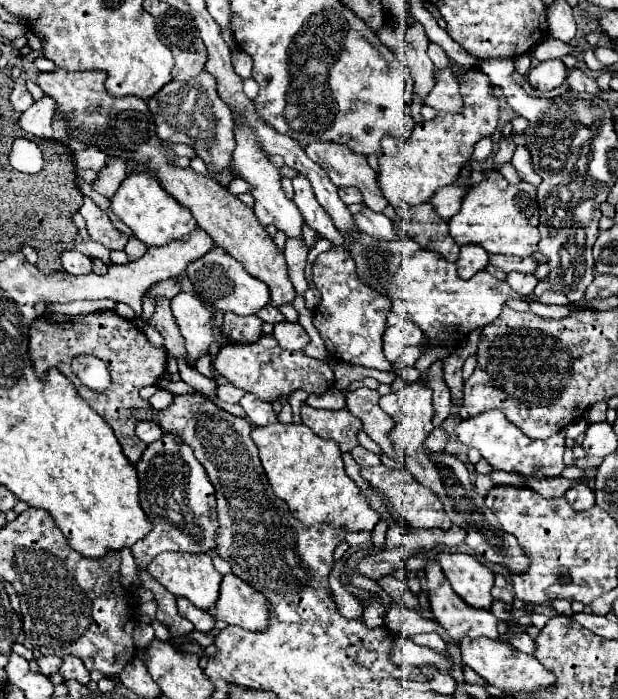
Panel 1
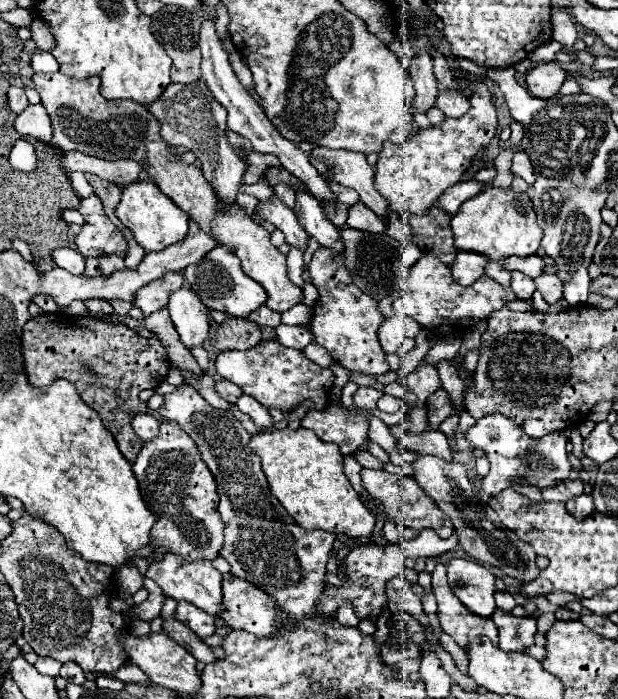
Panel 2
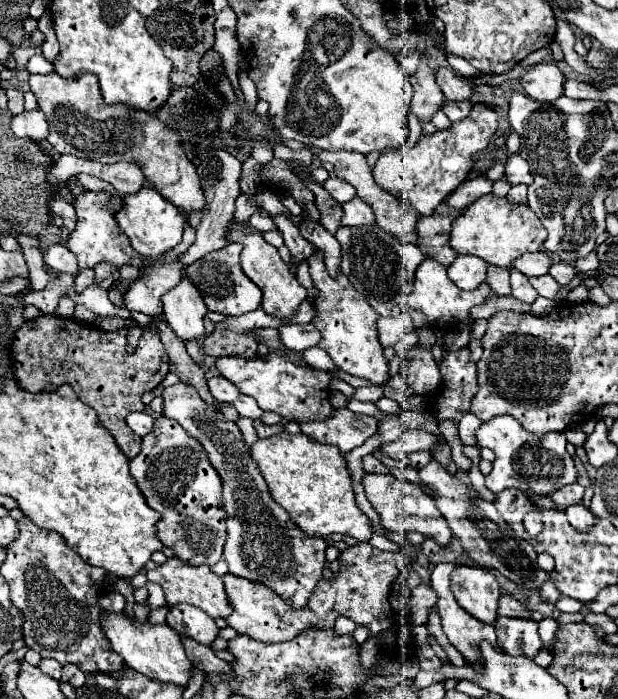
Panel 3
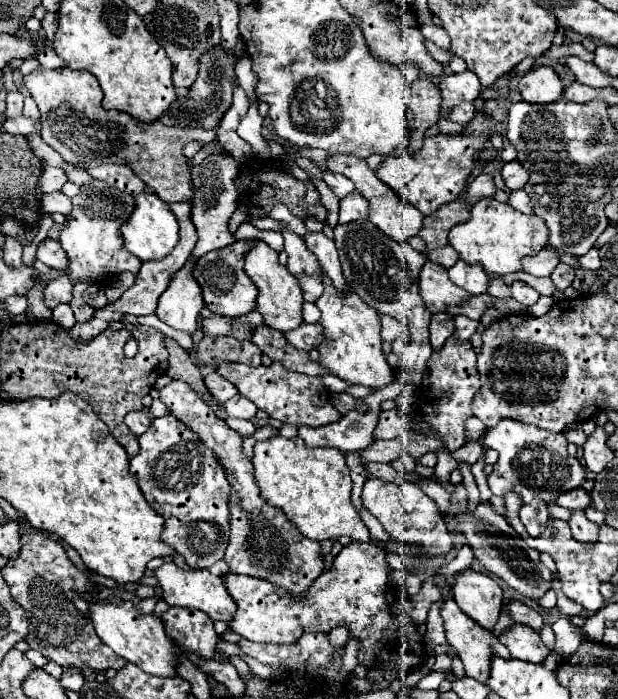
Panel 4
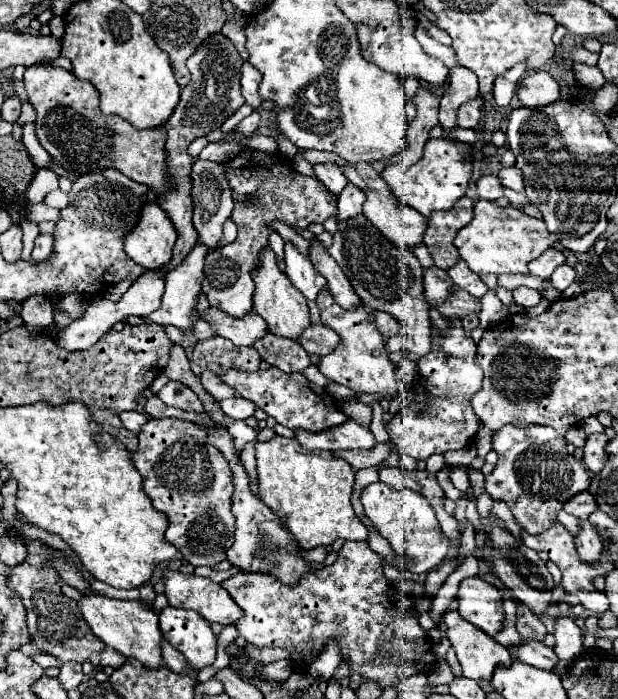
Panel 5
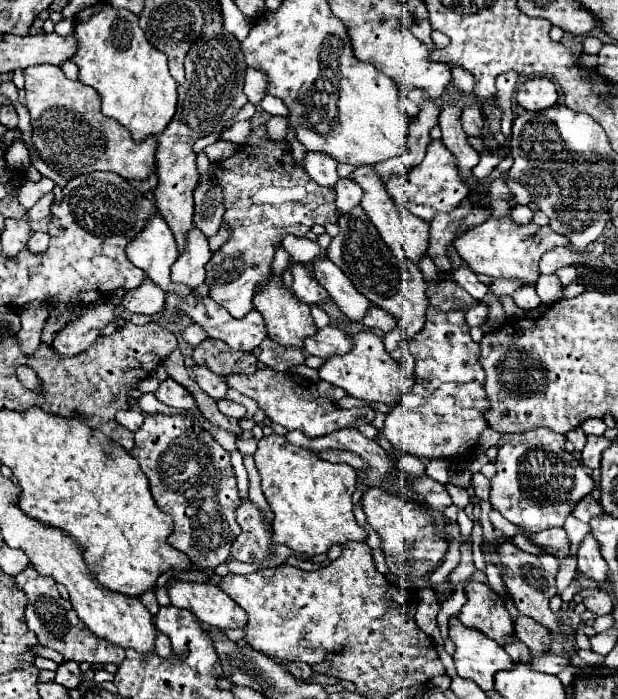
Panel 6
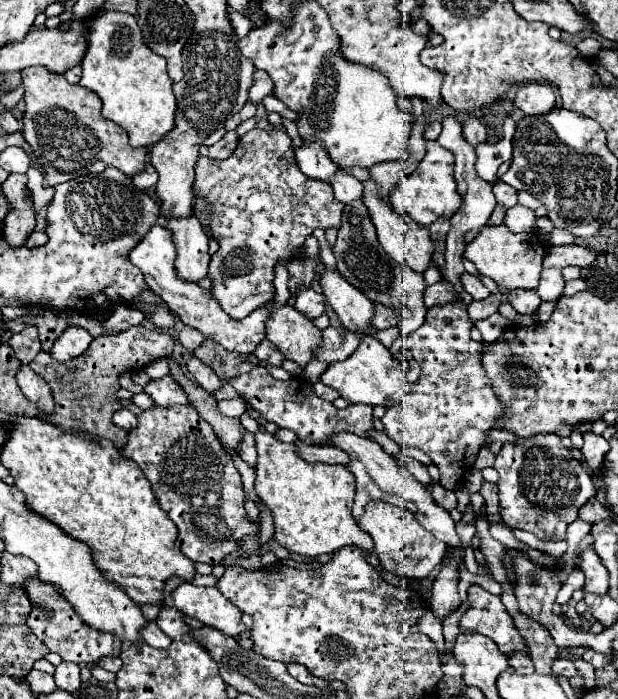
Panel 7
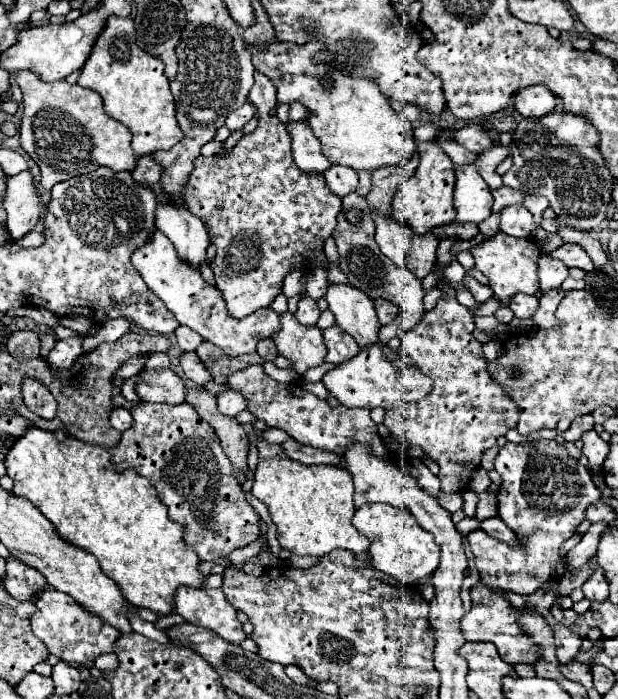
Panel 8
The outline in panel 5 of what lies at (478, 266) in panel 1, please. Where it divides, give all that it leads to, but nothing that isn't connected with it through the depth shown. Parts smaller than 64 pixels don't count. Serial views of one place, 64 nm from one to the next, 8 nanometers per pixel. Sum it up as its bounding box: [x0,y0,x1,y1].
[448,260,488,298]

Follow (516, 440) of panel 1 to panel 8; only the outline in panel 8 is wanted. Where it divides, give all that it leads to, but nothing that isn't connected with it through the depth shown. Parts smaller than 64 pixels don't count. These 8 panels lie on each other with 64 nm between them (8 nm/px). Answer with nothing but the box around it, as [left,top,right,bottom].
[468,440,602,596]

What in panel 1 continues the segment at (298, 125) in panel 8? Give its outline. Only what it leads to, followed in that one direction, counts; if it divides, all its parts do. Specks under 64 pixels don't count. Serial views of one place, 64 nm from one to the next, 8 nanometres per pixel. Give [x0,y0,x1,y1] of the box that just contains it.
[340,188,362,204]

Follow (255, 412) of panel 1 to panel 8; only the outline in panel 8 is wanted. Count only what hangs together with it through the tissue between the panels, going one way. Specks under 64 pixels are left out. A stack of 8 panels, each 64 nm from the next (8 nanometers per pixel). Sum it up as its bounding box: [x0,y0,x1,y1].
[216,388,246,416]

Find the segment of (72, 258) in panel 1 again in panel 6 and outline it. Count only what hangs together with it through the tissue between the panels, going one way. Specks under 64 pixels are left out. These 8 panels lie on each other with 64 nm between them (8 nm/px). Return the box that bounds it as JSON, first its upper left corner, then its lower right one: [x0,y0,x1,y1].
[28,232,50,254]

